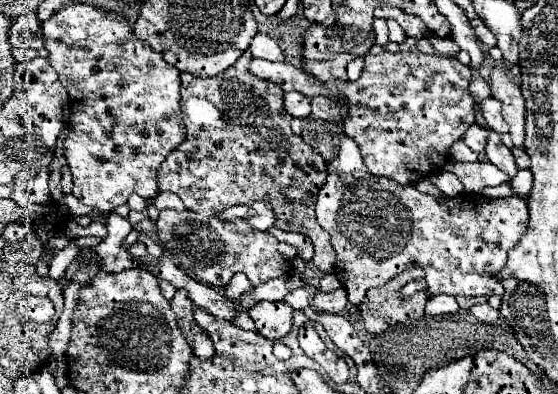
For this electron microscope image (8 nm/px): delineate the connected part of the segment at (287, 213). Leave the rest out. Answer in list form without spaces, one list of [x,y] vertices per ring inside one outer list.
[[[245,52],[245,54],[239,58],[237,66],[229,68],[227,72],[219,74],[217,78],[195,78],[193,74],[187,74],[187,72],[181,74],[181,112],[183,112],[183,122],[185,122],[185,126],[187,126],[187,137],[185,142],[183,142],[175,152],[171,152],[171,154],[167,156],[167,160],[163,162],[163,166],[161,166],[161,170],[159,170],[159,176],[157,176],[159,190],[175,192],[175,194],[185,202],[185,208],[191,210],[191,212],[197,212],[197,214],[217,214],[217,212],[227,210],[227,208],[237,206],[237,204],[253,204],[253,202],[257,202],[257,200],[265,200],[265,202],[271,204],[273,212],[277,214],[277,228],[285,230],[285,232],[301,232],[301,234],[307,234],[307,236],[311,238],[314,246],[314,257],[312,258],[314,265],[321,270],[321,272],[333,272],[335,250],[333,250],[333,246],[331,246],[331,242],[329,242],[329,238],[327,238],[327,232],[317,224],[317,218],[315,218],[315,198],[317,198],[317,194],[319,194],[319,190],[323,188],[323,182],[325,182],[325,178],[327,178],[325,162],[323,162],[323,158],[321,158],[321,154],[319,154],[317,150],[313,150],[309,144],[305,144],[305,142],[301,140],[301,136],[297,136],[297,134],[291,132],[291,126],[289,126],[289,124],[291,124],[293,118],[291,118],[291,116],[285,112],[285,108],[283,108],[283,102],[281,102],[283,90],[281,90],[279,86],[267,82],[267,80],[259,80],[259,78],[255,78],[253,74],[249,74],[249,60],[251,60],[251,58],[253,58],[251,52]]]

